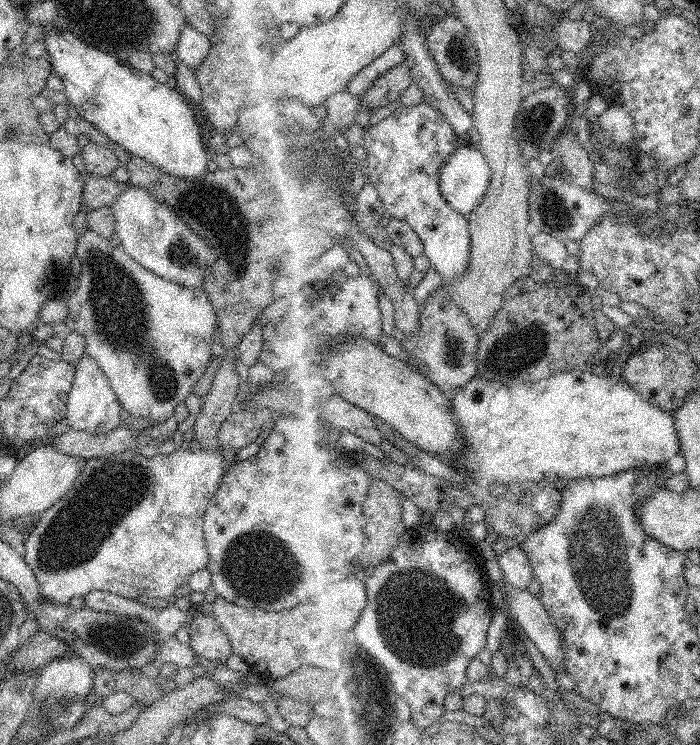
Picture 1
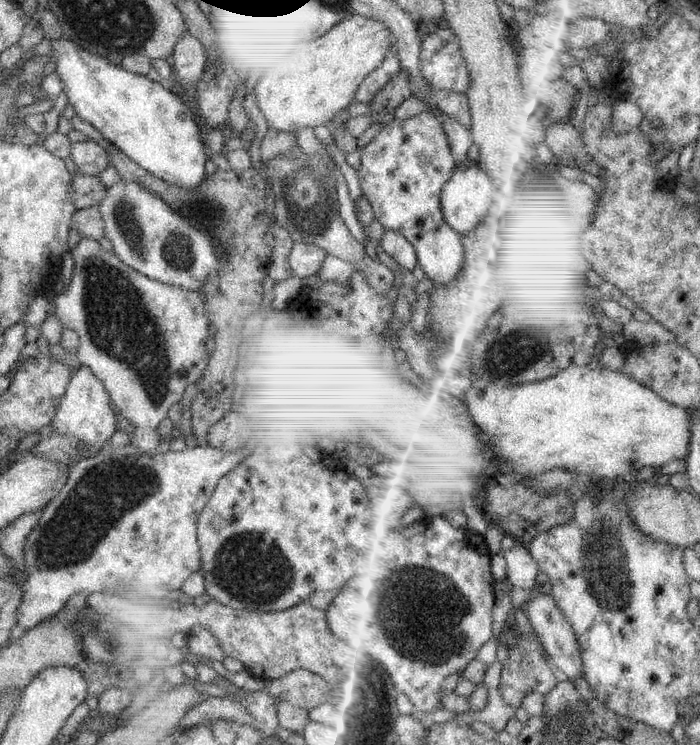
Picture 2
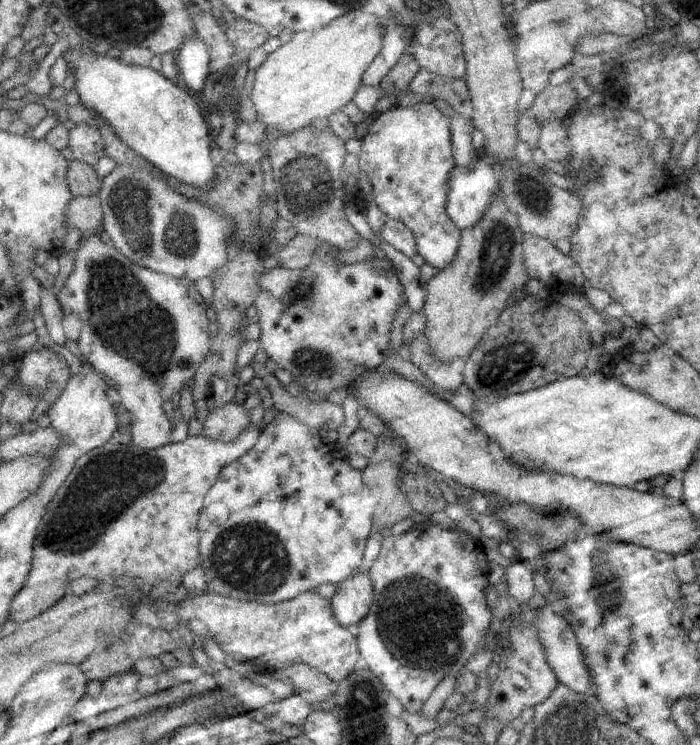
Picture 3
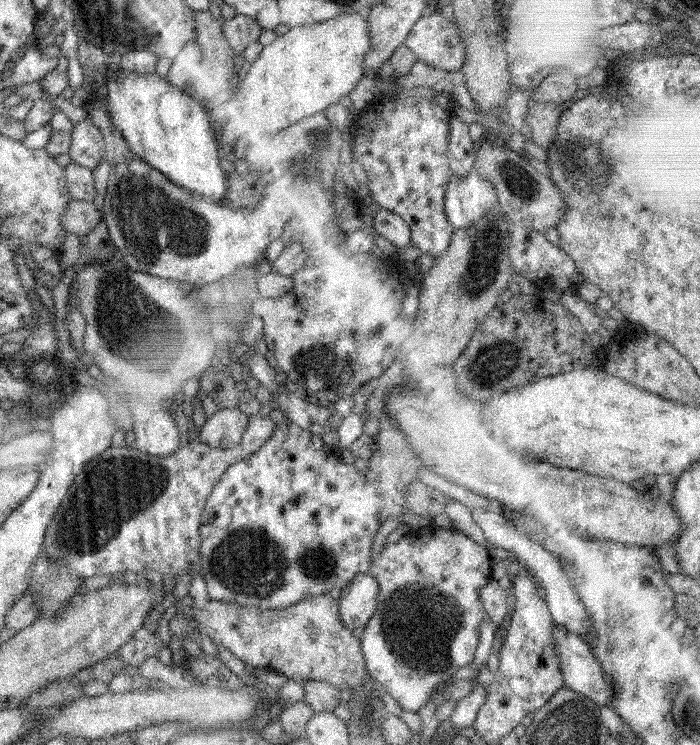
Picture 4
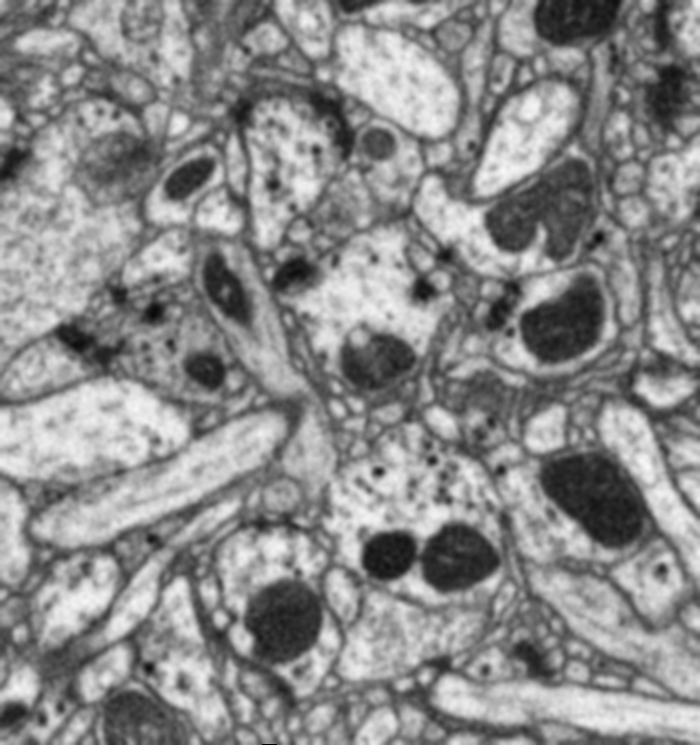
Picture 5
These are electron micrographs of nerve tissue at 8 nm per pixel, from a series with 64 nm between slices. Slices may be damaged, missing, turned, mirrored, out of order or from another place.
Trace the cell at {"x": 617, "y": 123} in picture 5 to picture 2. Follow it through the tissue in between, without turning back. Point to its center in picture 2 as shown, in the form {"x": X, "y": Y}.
{"x": 90, "y": 159}

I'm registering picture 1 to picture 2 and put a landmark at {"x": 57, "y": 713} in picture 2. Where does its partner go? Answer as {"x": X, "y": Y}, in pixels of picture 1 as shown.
{"x": 61, "y": 711}

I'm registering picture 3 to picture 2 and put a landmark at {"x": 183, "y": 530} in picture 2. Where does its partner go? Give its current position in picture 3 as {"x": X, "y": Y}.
{"x": 186, "y": 521}

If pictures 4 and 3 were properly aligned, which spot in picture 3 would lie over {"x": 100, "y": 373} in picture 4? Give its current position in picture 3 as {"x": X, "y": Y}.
{"x": 96, "y": 368}

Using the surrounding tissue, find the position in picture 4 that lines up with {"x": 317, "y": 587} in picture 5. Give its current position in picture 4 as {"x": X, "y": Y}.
{"x": 386, "y": 592}

